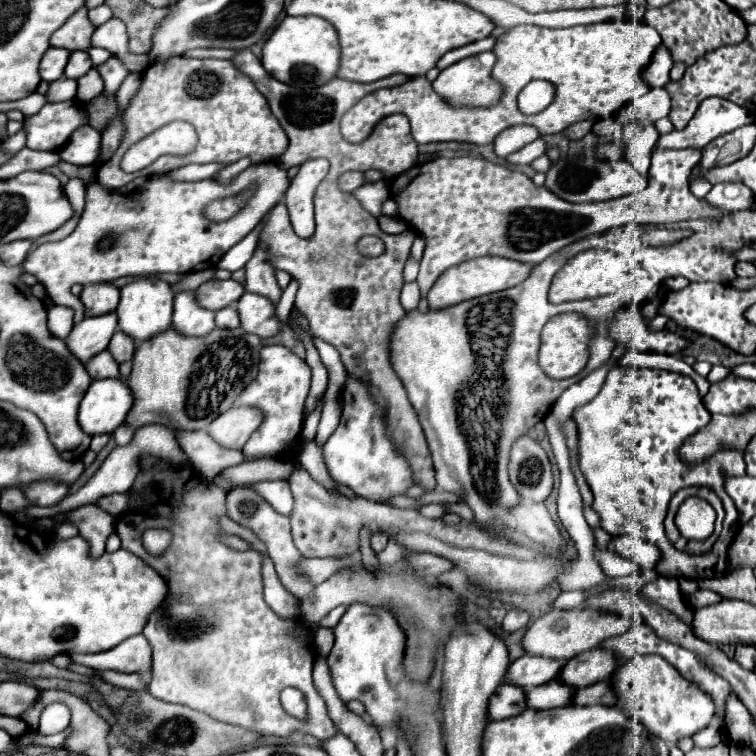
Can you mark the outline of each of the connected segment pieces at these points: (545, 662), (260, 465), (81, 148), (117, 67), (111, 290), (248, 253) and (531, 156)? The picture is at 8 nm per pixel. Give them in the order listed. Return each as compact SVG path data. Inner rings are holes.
M524 654L522 658L518 658L516 662L510 664L508 682L528 690L528 688L546 684L548 680L556 678L556 672L560 672L562 666L564 666L564 662L558 662L558 660Z
M252 460L232 468L226 468L220 476L228 478L234 484L254 484L262 480L284 480L288 472L292 472L290 462L280 460Z
M90 125L80 128L58 154L70 164L92 164L100 154L100 132Z
M111 57L106 60L105 63L96 67L98 72L104 80L104 90L102 90L102 96L114 96L114 92L120 88L122 80L130 74L122 62L116 57Z
M110 282L88 284L84 286L80 300L86 306L86 316L100 316L100 314L116 310L120 300L120 290Z
M266 215L255 230L250 232L242 241L232 247L216 264L219 269L225 269L230 272L242 269L252 257L256 248L260 231L262 230L268 215Z
M536 138L534 142L526 144L526 146L520 148L518 152L510 154L506 160L508 160L510 164L530 164L530 162L536 160L538 156L542 156L544 152L546 152L546 142L544 142L544 138Z

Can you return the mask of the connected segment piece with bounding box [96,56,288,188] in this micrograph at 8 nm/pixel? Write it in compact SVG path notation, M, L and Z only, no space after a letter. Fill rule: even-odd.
M182 56L146 68L142 74L142 86L124 114L124 124L126 124L126 136L120 148L96 172L98 182L104 184L106 188L122 188L136 176L148 176L152 172L172 170L186 164L236 162L244 156L250 156L252 164L272 162L280 158L280 154L288 146L286 132L280 128L276 116L272 116L268 102L258 92L258 88L254 88L252 80L246 74L242 74L230 60L216 60L216 58L196 60ZM174 120L190 122L196 128L198 132L196 150L184 158L160 156L148 168L132 174L122 172L120 160L124 152L138 140L146 138L154 130Z

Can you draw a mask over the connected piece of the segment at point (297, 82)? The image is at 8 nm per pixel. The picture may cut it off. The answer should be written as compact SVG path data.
M284 16L262 50L262 66L284 84L298 88L318 88L336 78L340 68L340 44L332 24L316 16Z

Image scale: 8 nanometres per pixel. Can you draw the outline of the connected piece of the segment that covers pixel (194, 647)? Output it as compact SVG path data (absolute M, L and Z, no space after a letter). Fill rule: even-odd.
M204 484L202 490L196 488L188 494L184 510L174 508L174 520L124 514L116 524L122 548L148 562L168 584L166 600L148 616L142 632L154 652L150 694L264 736L270 736L270 716L280 712L278 716L288 720L288 736L300 732L328 740L338 728L312 684L312 640L300 634L296 618L280 618L264 602L262 554L254 550L238 552L220 542L224 530L218 518L226 516L224 500L226 492L222 488ZM148 528L172 530L174 540L164 556L156 558L144 550L140 538ZM288 686L302 690L308 704L308 722L286 716L280 706L274 706L280 700L280 692Z

